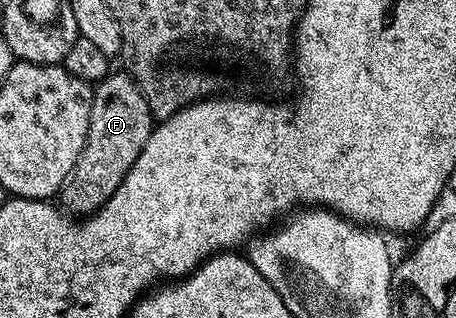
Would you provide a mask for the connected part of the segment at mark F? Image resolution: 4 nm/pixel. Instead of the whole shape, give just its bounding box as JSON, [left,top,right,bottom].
[59,72,155,216]

